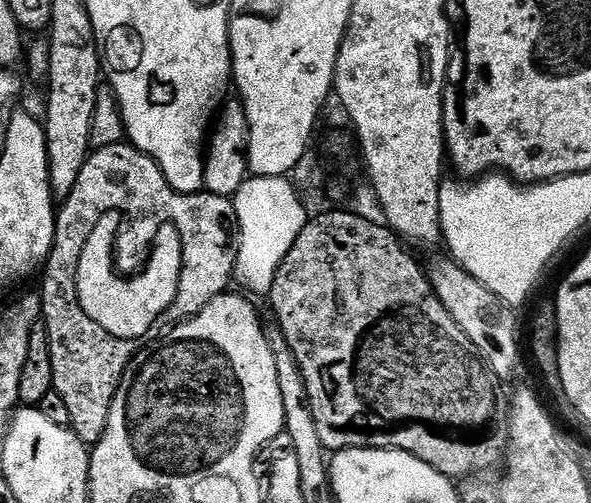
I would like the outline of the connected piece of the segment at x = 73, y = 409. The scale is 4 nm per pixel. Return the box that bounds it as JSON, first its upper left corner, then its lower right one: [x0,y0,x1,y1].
[40,142,238,446]

